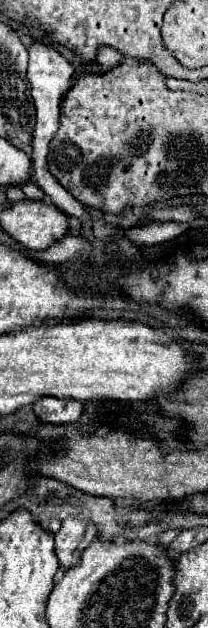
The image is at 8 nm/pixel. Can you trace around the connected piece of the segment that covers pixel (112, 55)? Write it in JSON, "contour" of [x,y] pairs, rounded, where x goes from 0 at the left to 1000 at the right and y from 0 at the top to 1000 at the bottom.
{"contour":[[[486,75],[476,88],[466,88],[466,100],[486,104],[495,113],[524,113],[582,100],[582,84],[534,75]]]}

